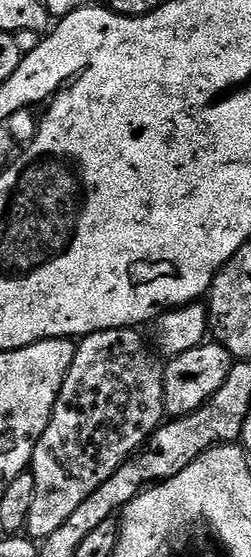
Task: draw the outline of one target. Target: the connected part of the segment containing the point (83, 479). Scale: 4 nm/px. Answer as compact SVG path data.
M115 328L95 332L76 344L76 357L62 382L50 422L32 455L34 502L30 502L27 535L33 541L47 541L78 506L98 490L129 459L136 447L160 427L165 419L164 370L153 345L139 336L136 328Z

